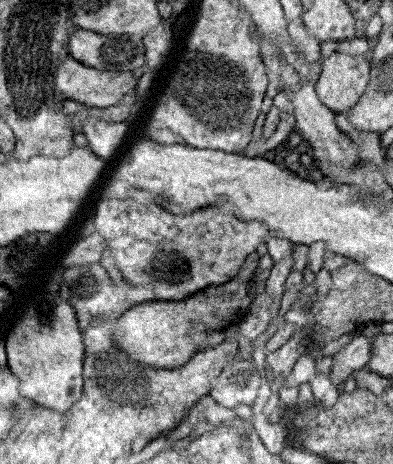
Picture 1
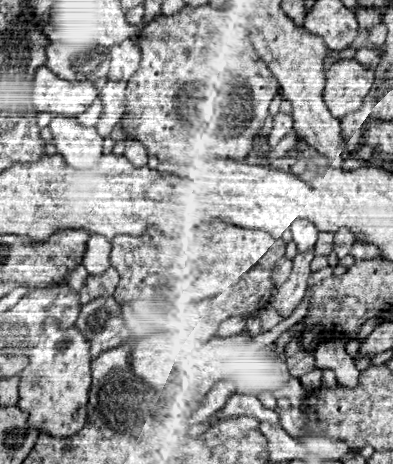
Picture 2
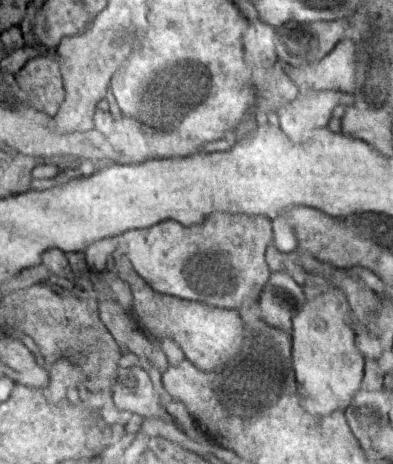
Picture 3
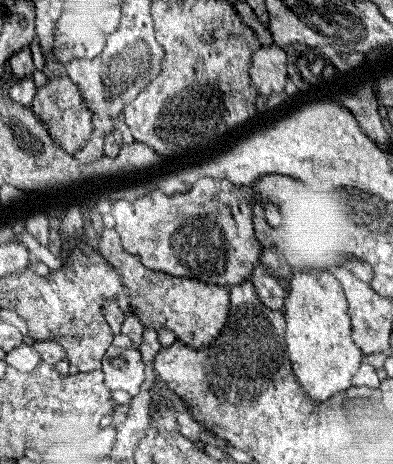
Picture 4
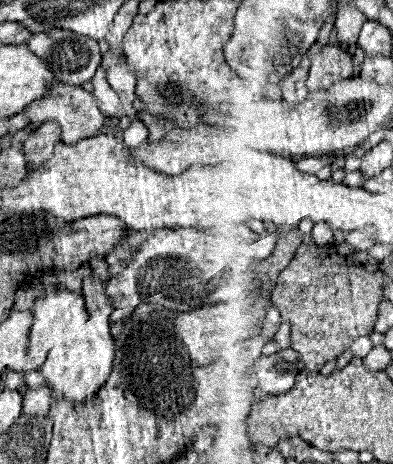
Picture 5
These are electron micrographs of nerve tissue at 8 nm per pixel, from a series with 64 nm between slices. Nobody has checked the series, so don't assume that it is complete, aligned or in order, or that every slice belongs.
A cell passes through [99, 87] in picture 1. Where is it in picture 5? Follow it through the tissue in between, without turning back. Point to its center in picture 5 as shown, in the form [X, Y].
[16, 76]

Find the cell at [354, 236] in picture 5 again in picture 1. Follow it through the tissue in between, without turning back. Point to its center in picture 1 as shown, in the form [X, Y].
[315, 253]

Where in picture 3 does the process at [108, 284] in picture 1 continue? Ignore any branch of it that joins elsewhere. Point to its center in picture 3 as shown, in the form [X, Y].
[282, 296]

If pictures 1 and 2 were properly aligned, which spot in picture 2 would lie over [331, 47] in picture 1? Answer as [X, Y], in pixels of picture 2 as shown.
[337, 55]

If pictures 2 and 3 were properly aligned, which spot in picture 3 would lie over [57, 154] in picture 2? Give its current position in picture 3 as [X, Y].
[325, 133]

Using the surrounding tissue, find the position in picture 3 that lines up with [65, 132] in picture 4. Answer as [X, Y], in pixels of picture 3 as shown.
[50, 97]

